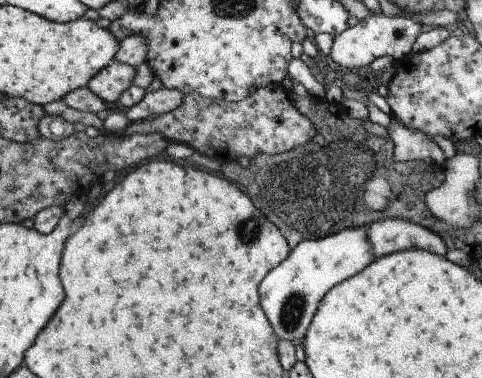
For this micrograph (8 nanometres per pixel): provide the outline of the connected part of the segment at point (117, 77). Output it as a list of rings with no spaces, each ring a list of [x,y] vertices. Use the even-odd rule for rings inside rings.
[[[112,60],[102,70],[99,70],[89,81],[88,87],[105,104],[117,100],[133,81],[135,68],[126,63]]]

